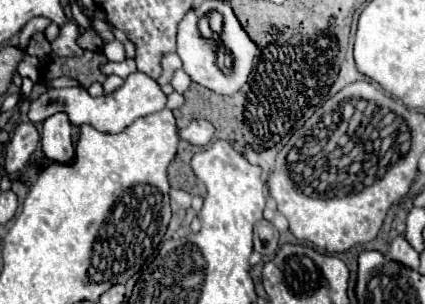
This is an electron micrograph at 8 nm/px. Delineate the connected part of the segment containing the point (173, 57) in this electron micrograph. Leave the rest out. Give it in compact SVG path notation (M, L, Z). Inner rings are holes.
M168 53L162 58L162 74L159 79L157 79L157 83L159 83L160 86L169 84L171 82L171 79L173 77L173 73L177 69L182 68L182 62L179 58L179 56L175 53Z

